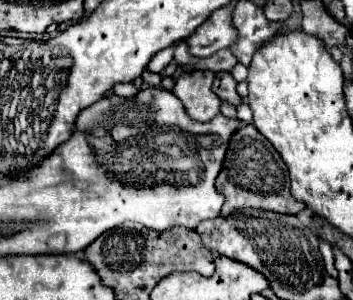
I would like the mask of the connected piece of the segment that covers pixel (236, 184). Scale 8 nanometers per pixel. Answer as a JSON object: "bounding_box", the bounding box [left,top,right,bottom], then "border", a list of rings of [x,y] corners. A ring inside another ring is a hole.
{"bounding_box":[216,124,306,216],"border":[[[246,124],[232,134],[222,170],[216,178],[216,188],[226,198],[220,216],[230,216],[230,212],[236,212],[238,208],[262,208],[280,214],[300,214],[306,208],[290,194],[288,170],[280,154],[252,124]]]}

